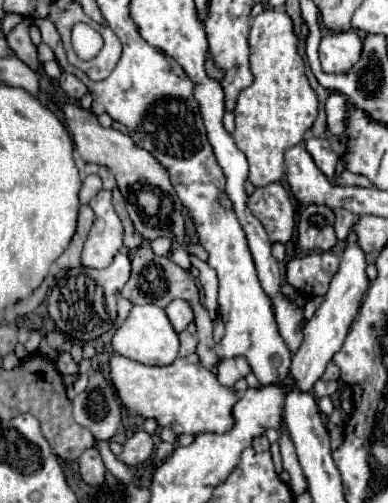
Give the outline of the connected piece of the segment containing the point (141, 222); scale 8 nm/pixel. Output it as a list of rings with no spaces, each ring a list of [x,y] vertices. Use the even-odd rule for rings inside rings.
[[[59,103],[59,109],[65,115],[65,123],[69,127],[69,133],[73,135],[73,143],[77,137],[77,153],[81,155],[81,159],[85,163],[105,165],[115,175],[117,187],[125,199],[129,217],[137,227],[137,231],[149,241],[155,237],[171,237],[185,241],[183,205],[169,181],[167,171],[157,163],[157,159],[149,151],[137,147],[129,135],[101,127],[91,111],[85,111],[79,105],[71,105],[71,103]],[[149,199],[153,203],[147,203]]]

